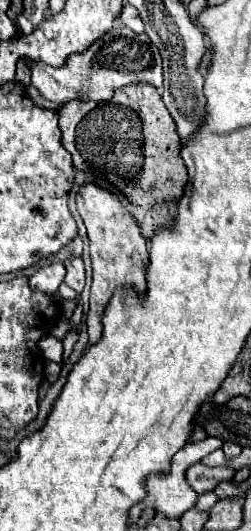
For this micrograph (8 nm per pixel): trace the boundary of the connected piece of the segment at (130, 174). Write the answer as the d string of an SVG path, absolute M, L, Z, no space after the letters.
M146 83L128 85L116 91L112 97L114 105L130 107L130 109L98 109L94 101L70 101L60 109L60 129L62 143L72 155L72 163L76 171L96 171L102 173L120 193L126 195L128 203L134 207L156 207L170 201L178 201L186 187L186 165L180 157L180 137L176 133L174 119L170 117L164 101L158 95L156 87L148 87Z

